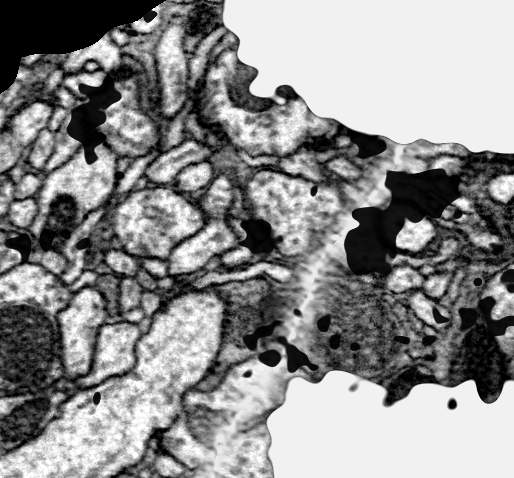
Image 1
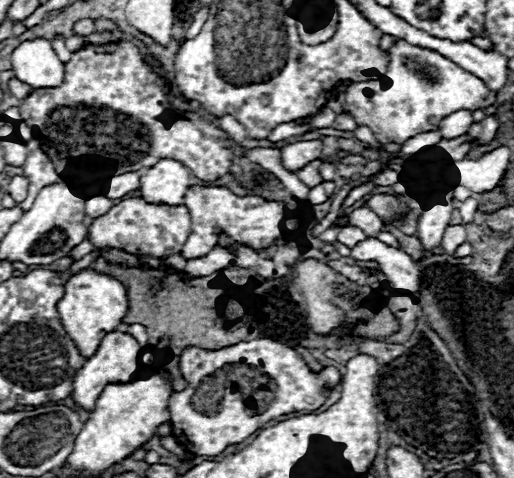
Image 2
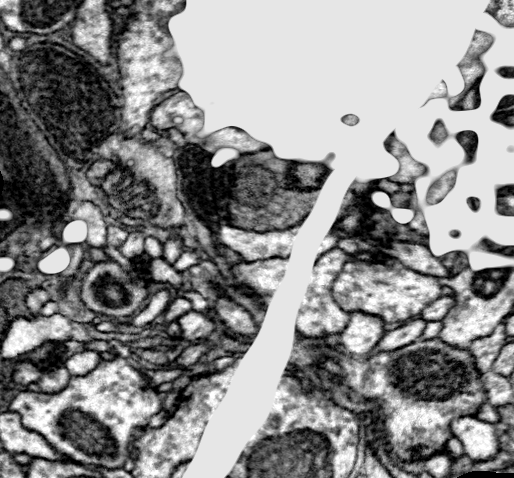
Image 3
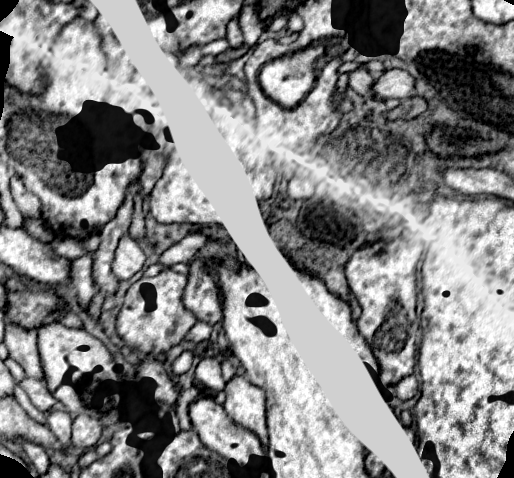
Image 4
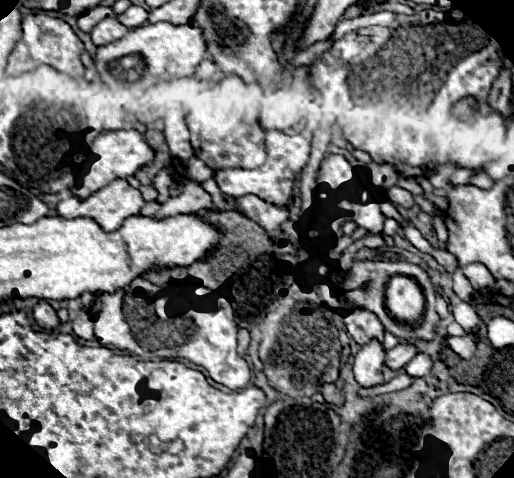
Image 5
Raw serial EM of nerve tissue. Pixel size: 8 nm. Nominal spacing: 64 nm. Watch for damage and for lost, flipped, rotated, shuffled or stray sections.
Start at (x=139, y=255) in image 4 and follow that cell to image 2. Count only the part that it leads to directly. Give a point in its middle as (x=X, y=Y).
(x=168, y=183)

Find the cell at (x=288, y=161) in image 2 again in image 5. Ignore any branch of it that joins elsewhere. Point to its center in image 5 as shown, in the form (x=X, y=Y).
(x=403, y=198)

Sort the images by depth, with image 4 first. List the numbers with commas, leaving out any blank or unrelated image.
4, 1, 5, 3, 2

